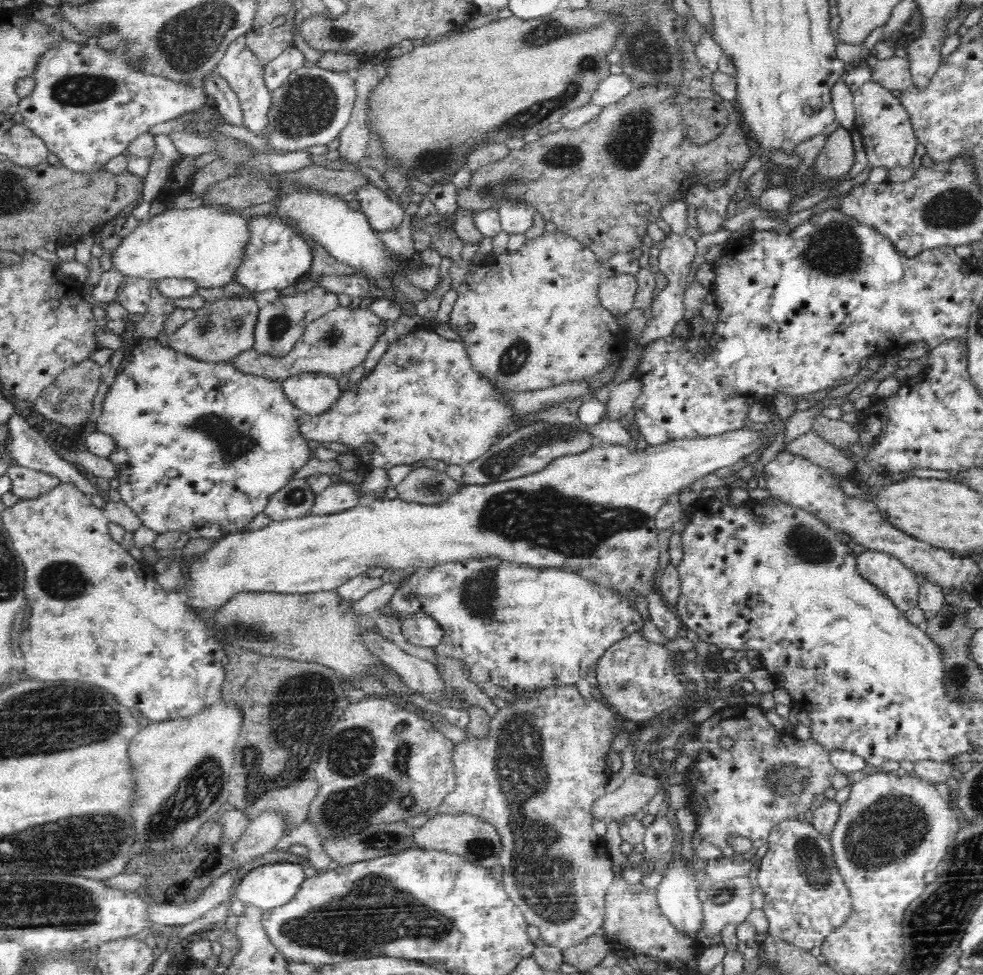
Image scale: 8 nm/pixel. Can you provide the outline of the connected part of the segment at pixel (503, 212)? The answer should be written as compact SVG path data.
M504 200L497 210L501 230L510 234L524 234L534 224L534 214L537 210L524 203L509 203Z

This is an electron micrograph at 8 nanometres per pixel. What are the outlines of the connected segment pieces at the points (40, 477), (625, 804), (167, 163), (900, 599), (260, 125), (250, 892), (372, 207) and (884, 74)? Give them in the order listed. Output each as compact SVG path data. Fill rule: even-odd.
M12 465L7 474L12 481L11 491L24 500L33 499L48 492L61 481L46 472L20 465Z
M630 773L616 790L607 792L592 804L592 819L621 821L635 815L658 793L661 784L647 774Z
M158 134L154 136L156 150L150 158L147 175L143 179L143 192L140 201L156 202L164 194L168 176L174 166L180 162L181 153L174 146L170 136Z
M866 550L857 556L862 576L871 580L904 612L919 604L918 575L895 556Z
M244 36L233 40L226 47L216 69L228 81L239 98L244 128L260 136L265 131L265 125L268 124L267 112L271 103L271 92L264 80L264 65L260 64L256 54L248 48Z
M286 862L252 869L235 888L235 898L262 911L288 904L307 880L305 866Z
M372 183L357 190L355 198L360 203L360 209L368 216L368 222L377 231L398 230L404 224L406 214L401 204Z
M897 55L879 60L872 68L871 80L895 93L913 84L909 62Z

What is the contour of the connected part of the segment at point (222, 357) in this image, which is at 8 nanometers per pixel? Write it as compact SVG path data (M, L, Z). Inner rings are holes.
M224 290L224 296L214 300L214 302L206 301L202 308L193 310L194 316L192 320L188 320L186 324L179 325L175 332L169 336L170 347L177 352L182 352L187 356L195 357L197 360L215 361L216 363L232 363L236 361L243 353L255 348L255 329L258 323L258 314L261 309L260 302L254 298L235 294Z

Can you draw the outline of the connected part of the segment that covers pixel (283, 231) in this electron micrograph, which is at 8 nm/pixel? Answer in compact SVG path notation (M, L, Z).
M265 214L253 215L249 220L251 221L252 240L247 246L244 266L240 266L234 282L254 292L266 292L273 289L286 292L292 289L292 284L296 280L311 271L314 258L312 244L281 216L269 218Z

